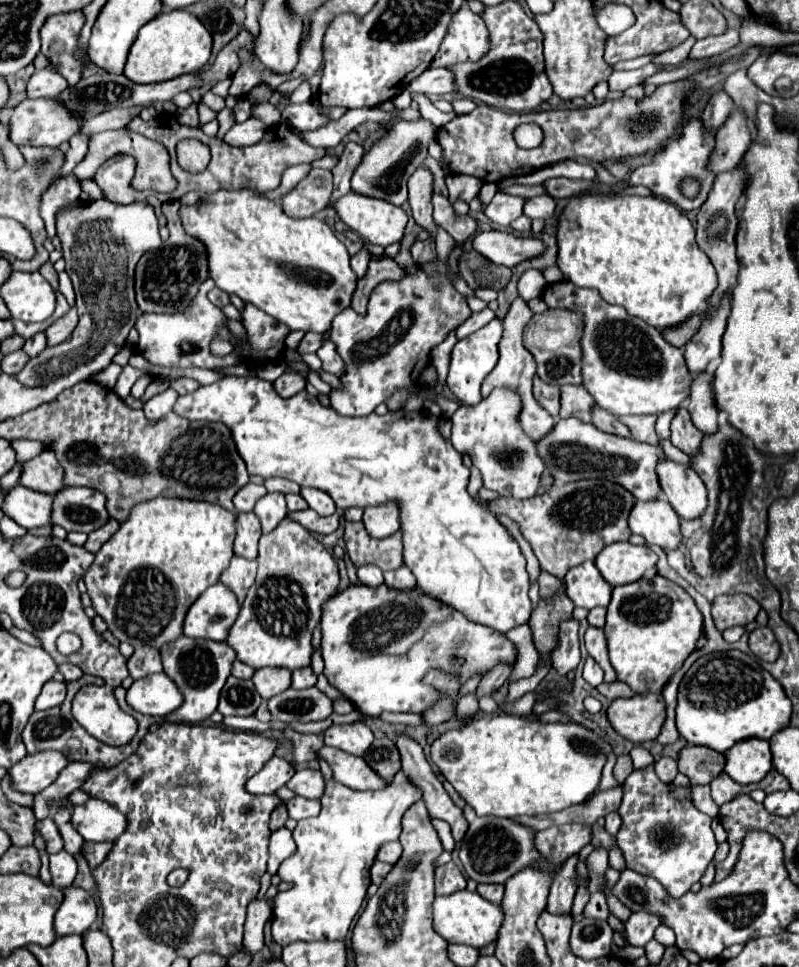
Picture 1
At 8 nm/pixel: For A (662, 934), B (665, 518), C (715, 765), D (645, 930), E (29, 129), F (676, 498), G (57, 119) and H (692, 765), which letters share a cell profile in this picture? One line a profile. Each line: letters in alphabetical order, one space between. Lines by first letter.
A
B
C H
D
E G
F

